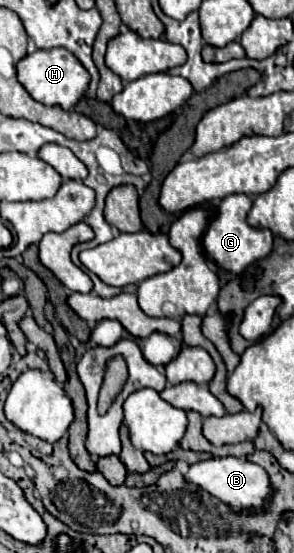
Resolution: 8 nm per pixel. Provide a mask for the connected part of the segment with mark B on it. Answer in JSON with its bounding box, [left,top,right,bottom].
[185,457,271,511]

